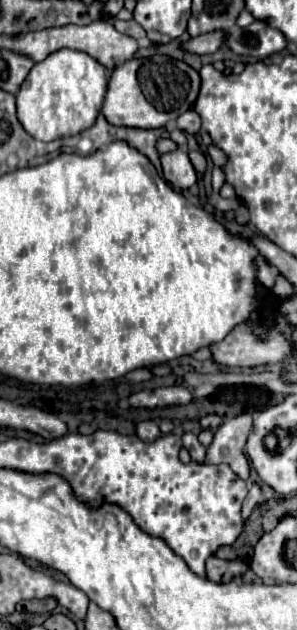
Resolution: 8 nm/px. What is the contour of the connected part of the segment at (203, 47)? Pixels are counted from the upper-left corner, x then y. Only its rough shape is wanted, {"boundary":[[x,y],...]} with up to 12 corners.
{"boundary":[[225,31],[191,37],[181,49],[195,55],[215,53]]}

